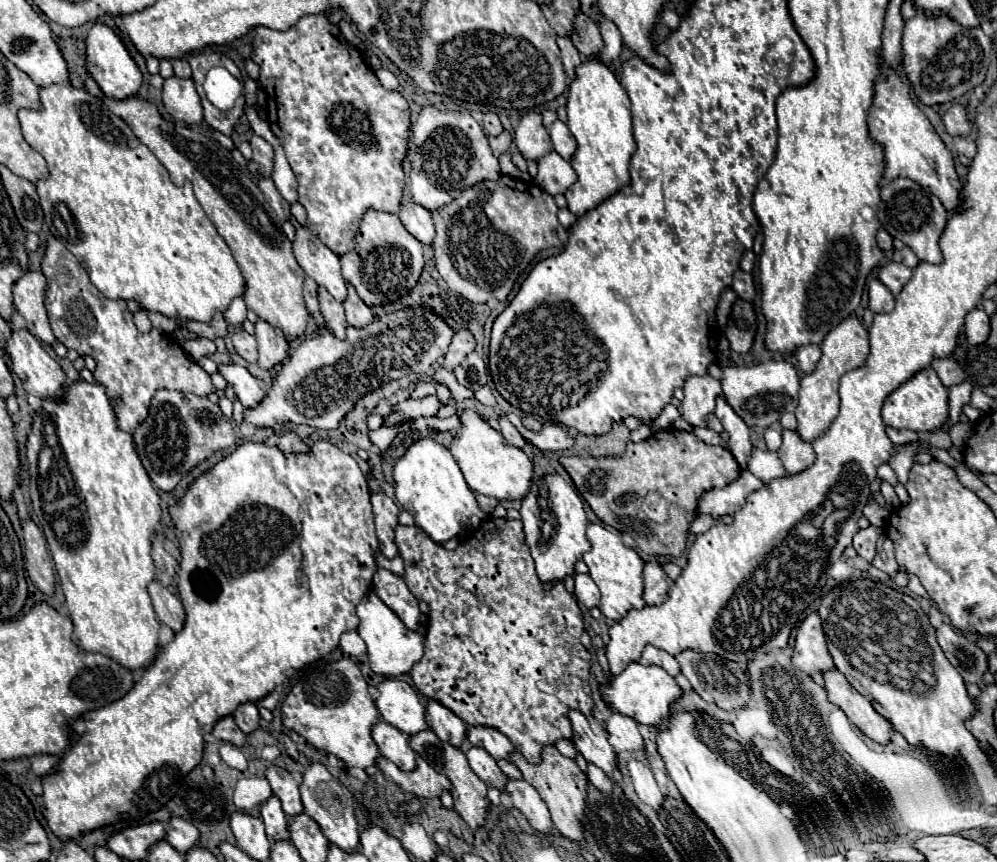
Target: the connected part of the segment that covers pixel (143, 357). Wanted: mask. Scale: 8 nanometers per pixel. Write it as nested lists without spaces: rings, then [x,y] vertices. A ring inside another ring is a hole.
[[[50,239],[46,245],[46,255],[42,259],[42,273],[48,279],[48,287],[60,287],[52,293],[58,293],[58,299],[54,295],[48,297],[46,287],[46,309],[50,313],[50,325],[60,343],[64,343],[68,349],[76,349],[80,355],[90,355],[96,359],[96,383],[106,387],[106,395],[112,401],[112,407],[116,411],[118,429],[132,433],[148,415],[150,401],[158,389],[176,389],[184,393],[194,393],[198,397],[208,397],[216,391],[212,385],[210,375],[194,361],[190,361],[184,353],[184,349],[164,331],[152,329],[152,333],[140,333],[132,321],[132,313],[126,309],[124,301],[112,301],[106,299],[92,283],[84,267],[78,263],[78,259],[58,241]]]

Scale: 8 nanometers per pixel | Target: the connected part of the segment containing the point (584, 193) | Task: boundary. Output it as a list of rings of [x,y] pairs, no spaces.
[[[592,57],[576,69],[576,79],[568,89],[568,129],[578,141],[578,149],[570,159],[578,181],[566,191],[568,209],[582,217],[584,213],[596,209],[604,199],[618,193],[630,183],[628,161],[636,149],[632,135],[632,115],[630,99],[622,85],[616,81],[612,71]]]

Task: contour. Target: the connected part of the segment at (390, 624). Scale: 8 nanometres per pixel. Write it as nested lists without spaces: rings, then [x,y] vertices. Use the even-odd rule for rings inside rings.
[[[372,591],[362,597],[362,601],[358,603],[356,609],[358,609],[358,619],[360,619],[360,625],[356,631],[368,647],[370,669],[384,677],[400,677],[400,675],[408,673],[412,669],[412,665],[416,661],[420,661],[420,657],[422,657],[424,635],[404,629],[404,623],[396,617],[396,613],[392,609],[388,609]]]

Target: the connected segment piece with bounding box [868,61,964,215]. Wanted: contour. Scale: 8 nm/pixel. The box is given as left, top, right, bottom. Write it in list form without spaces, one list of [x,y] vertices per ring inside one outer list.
[[[882,61],[882,73],[876,83],[876,95],[868,115],[868,125],[872,137],[884,147],[886,153],[884,179],[892,181],[896,177],[908,177],[918,185],[928,187],[942,201],[946,211],[954,215],[960,211],[962,205],[960,193],[964,181],[958,177],[952,153],[946,149],[942,137],[930,125],[928,117],[912,103],[908,93],[910,93],[908,85],[896,73],[892,73],[892,69],[888,69]]]

